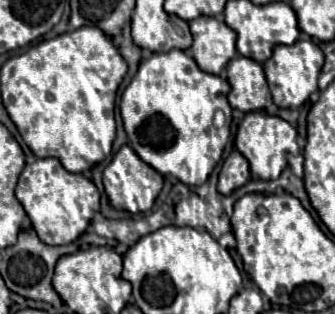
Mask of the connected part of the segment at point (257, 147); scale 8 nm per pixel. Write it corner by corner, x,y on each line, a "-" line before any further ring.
263,111
247,113
243,121
239,123
239,129
235,135
235,149
249,161
249,169
253,177
263,179
263,181
273,181
287,167
287,157
299,153
297,129
291,127
281,117
271,117

